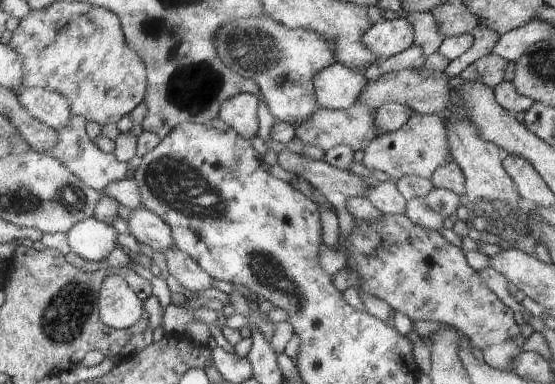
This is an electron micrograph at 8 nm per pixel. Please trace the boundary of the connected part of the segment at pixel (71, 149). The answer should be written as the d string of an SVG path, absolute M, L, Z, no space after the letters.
M79 115L70 118L65 128L59 129L57 144L50 150L49 155L61 161L79 180L87 186L103 194L112 182L123 179L133 179L134 172L129 170L129 164L119 162L113 153L104 153L94 142L89 139L85 131L86 120Z

